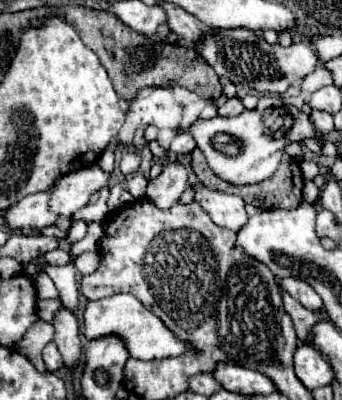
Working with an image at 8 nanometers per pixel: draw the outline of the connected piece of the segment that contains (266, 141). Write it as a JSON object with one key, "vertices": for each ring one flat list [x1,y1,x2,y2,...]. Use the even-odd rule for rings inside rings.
{"vertices":[[264,95,264,97,260,97,258,107,252,109,252,111,246,109,246,111,242,111,238,117,214,117,214,119,208,119,208,121,198,119,198,121,188,129,188,131,194,135,198,147,204,151,204,155,206,155,206,159,208,159,208,165,212,167,212,171,214,171,218,177,224,177,228,183,234,183,234,185,260,183,260,181,268,179,268,177,276,171,276,167,278,167,278,163,280,163,280,157,282,157,282,153,284,153,284,147,286,147,288,143,294,143,294,141,300,143,300,141,304,141,304,139,308,139,308,137,312,137,312,139,326,139,324,133,320,133,320,131,316,131,316,127,312,127,312,121,308,119,308,115,304,115,300,109,296,109,296,107,292,107,292,105,286,105,286,111,288,111,288,113,292,115,292,119,294,119,292,129,290,129,284,137,274,139,272,135,266,133,264,123,262,123,262,113,264,113,268,107,284,107,284,103,282,103,282,99,276,97,276,95],[214,133,228,133,228,135,236,137,236,139,240,141,240,153,234,155,234,157,228,157,228,155,224,155,224,153,216,151,214,145,212,145]]}

